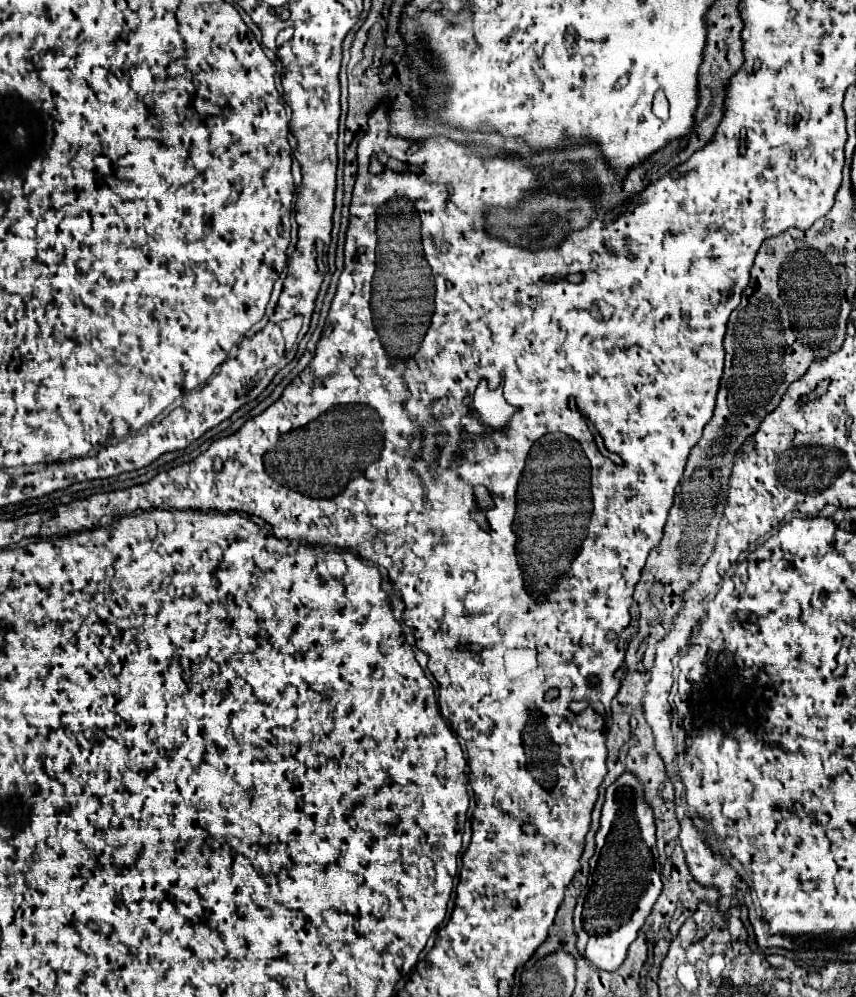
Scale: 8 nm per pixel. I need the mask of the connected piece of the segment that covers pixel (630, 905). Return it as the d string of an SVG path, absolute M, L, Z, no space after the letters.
M622 774L606 788L588 886L578 896L574 910L576 948L592 968L614 972L622 966L628 946L636 940L662 892L654 832L654 816L644 802L640 782L632 774Z

